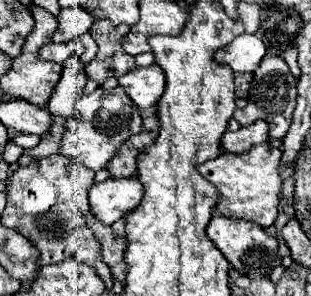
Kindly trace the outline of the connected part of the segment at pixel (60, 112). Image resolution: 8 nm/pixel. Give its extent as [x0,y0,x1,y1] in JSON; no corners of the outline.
[48,34,96,120]

